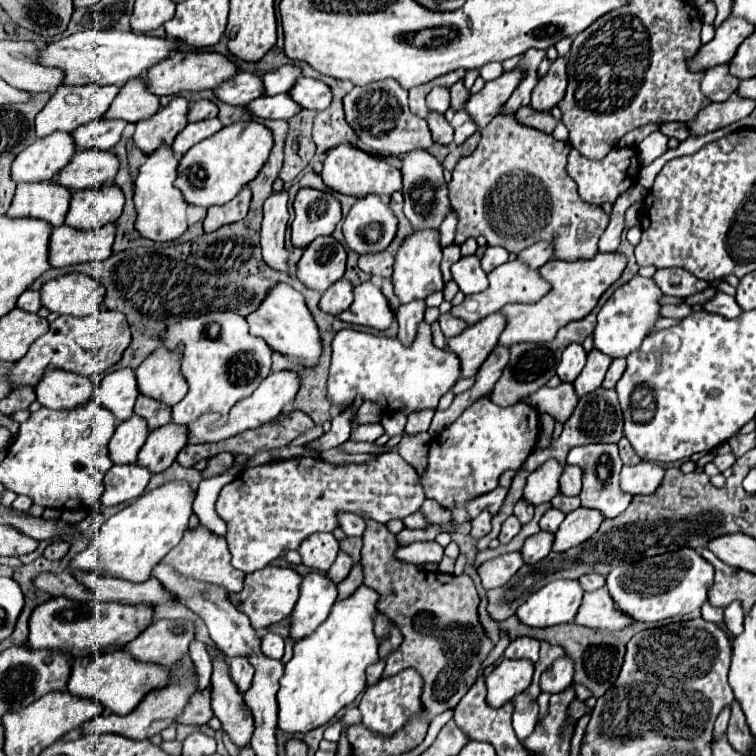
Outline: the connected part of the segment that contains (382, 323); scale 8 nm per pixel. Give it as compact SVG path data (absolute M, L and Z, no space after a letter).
M364 282L354 288L352 306L336 318L348 324L362 324L376 330L388 330L394 320L394 314L380 288L372 282Z

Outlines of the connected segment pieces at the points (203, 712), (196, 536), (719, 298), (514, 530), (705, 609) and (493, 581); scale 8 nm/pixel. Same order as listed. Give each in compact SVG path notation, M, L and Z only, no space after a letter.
M210 688L204 690L202 694L194 694L190 696L182 716L178 716L178 724L194 724L194 726L202 726L208 724L208 720L212 718L212 708L210 708Z
M198 526L196 530L186 530L182 538L182 548L174 548L168 552L164 558L166 564L174 566L180 574L202 580L202 582L212 582L218 586L224 586L228 592L240 592L244 586L244 572L238 572L230 564L230 550L226 546L226 540L222 536L210 534L204 526Z
M716 292L712 300L708 300L708 302L702 304L702 308L704 308L706 312L710 312L710 314L726 316L728 320L730 320L730 318L736 318L736 316L742 312L742 308L740 308L738 302L734 300L734 296L728 296L728 294L724 294L724 292Z
M516 516L506 518L506 520L504 520L504 524L502 524L502 528L500 528L500 534L498 534L500 544L508 544L508 542L510 542L518 532L520 532L520 528L522 528L522 524L518 522L518 518L516 518Z
M706 602L706 604L702 604L700 610L702 610L702 618L704 618L704 620L716 622L720 628L726 630L726 626L724 626L724 622L722 622L722 610L720 610L720 608L714 608L714 606L710 606L710 604Z
M512 552L512 554L504 554L504 556L498 556L498 558L484 562L478 568L482 586L486 590L490 590L490 588L498 588L498 586L506 584L506 580L510 580L516 574L516 570L524 564L522 556L518 556L518 554L520 552Z

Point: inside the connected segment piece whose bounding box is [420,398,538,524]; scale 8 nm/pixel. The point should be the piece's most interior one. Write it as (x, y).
(465, 460)

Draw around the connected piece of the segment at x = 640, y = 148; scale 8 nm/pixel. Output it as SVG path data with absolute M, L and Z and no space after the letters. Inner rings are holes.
M660 130L652 132L650 136L646 136L638 146L636 146L636 152L638 152L638 158L642 162L642 166L648 166L650 162L654 162L658 156L662 156L666 150L668 150L668 138L662 136Z

